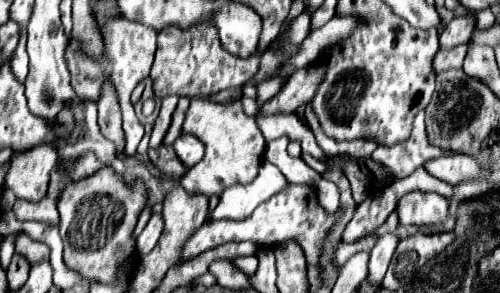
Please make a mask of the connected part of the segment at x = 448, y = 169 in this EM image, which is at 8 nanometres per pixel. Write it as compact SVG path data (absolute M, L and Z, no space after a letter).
M449 155L449 157L437 157L437 159L429 159L425 161L423 169L445 181L445 183L461 183L465 179L475 179L479 177L483 171L479 169L479 163L475 163L473 157L463 157L463 155Z

